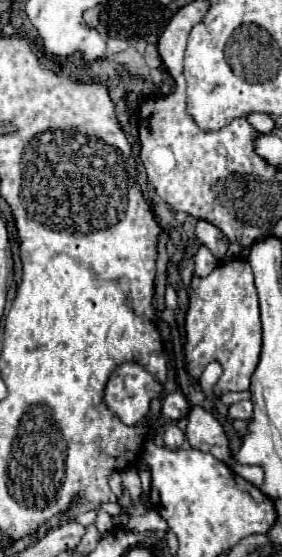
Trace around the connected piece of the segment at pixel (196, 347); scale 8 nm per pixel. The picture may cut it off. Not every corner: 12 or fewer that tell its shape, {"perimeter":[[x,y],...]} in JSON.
{"perimeter":[[246,258],[192,278],[186,364],[244,392],[262,352]]}

